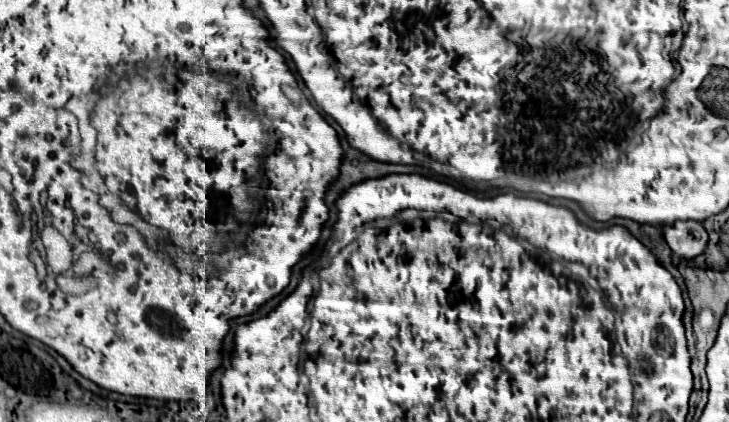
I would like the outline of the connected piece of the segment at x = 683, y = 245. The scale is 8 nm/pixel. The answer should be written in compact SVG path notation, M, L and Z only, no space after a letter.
M674 222L662 228L662 236L670 246L672 254L680 258L696 258L706 250L708 234L700 222Z

